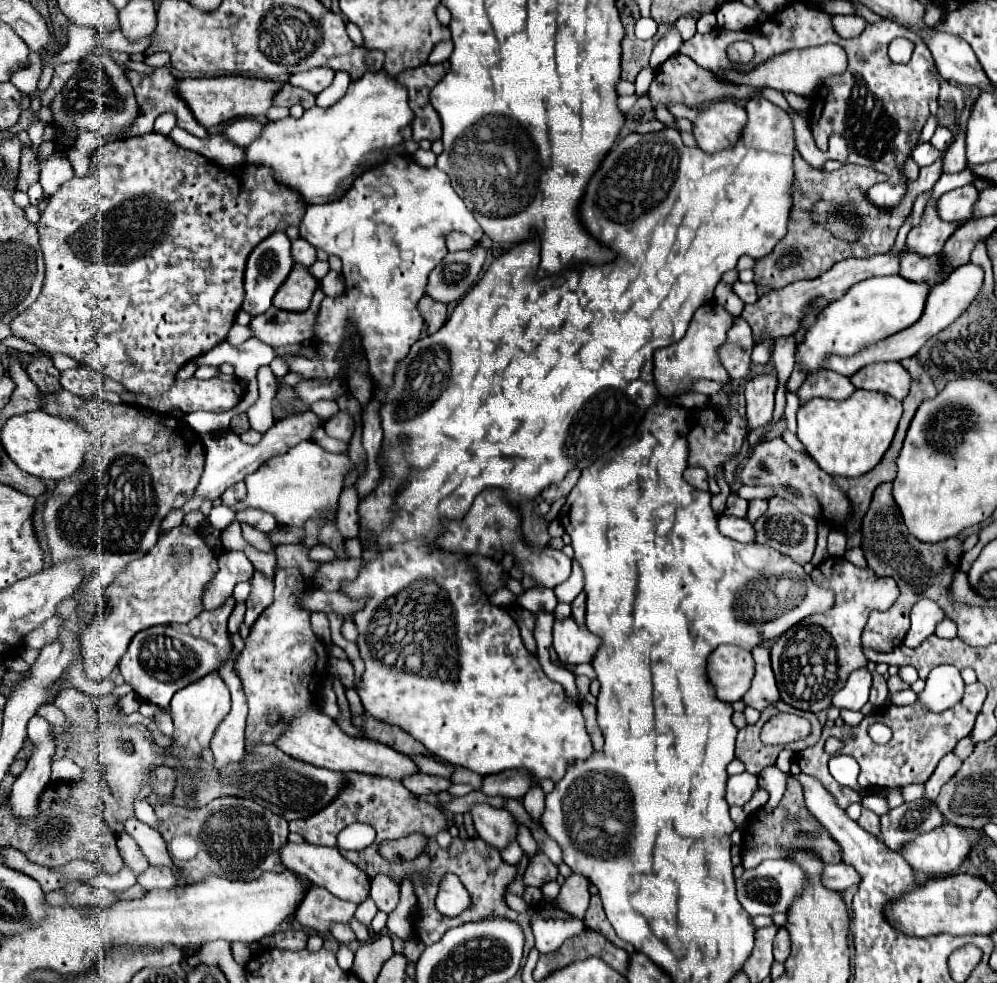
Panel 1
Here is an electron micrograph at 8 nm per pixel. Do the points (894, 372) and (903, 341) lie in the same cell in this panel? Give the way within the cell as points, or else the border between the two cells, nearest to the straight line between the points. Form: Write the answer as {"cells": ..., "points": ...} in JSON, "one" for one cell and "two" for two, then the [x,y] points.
{"cells":"two","points":[[850,377],[852,377],[856,372],[858,372],[858,370],[861,370],[862,368],[865,368],[866,366],[869,366],[873,363],[901,361]]}

